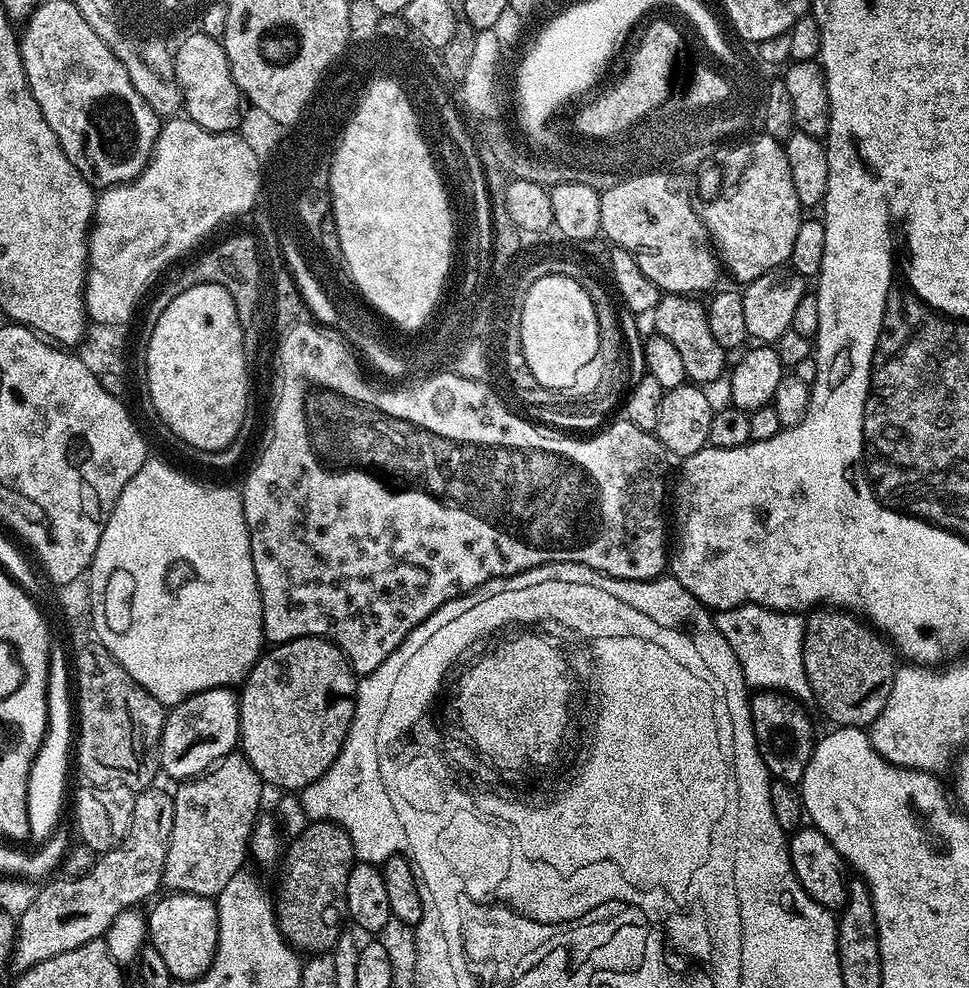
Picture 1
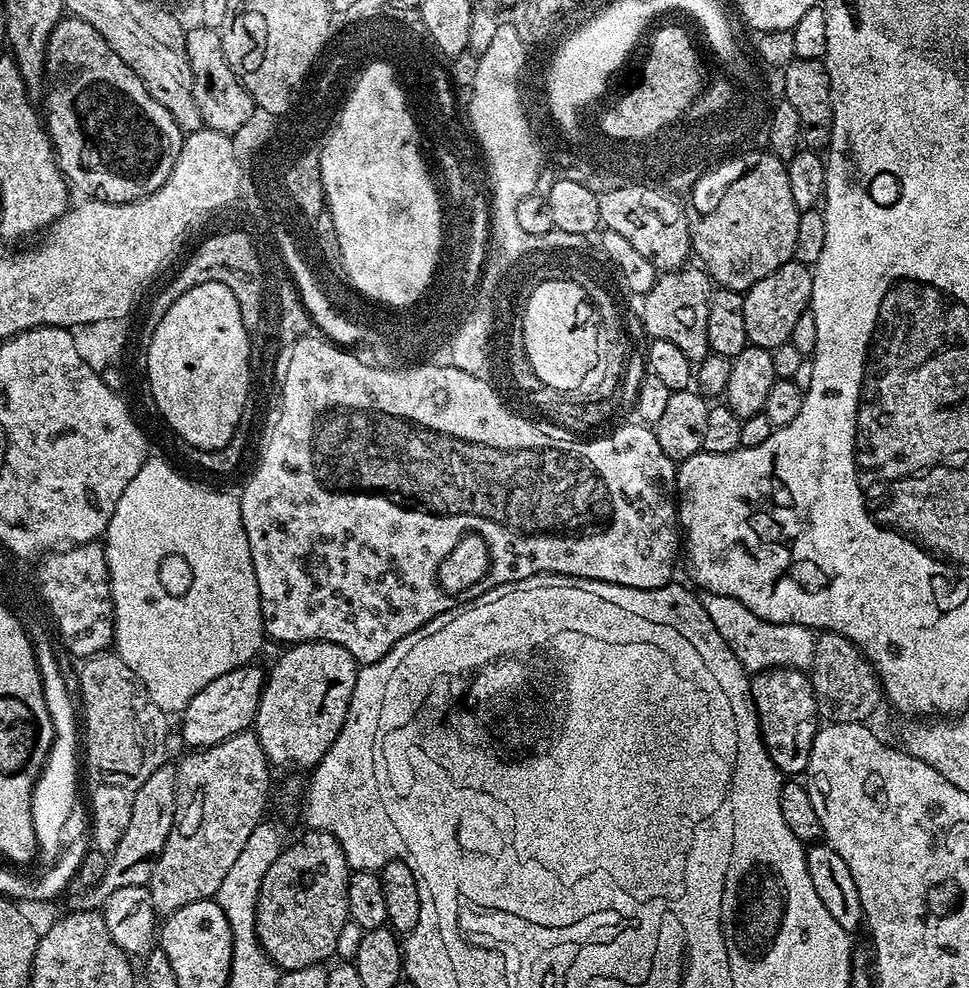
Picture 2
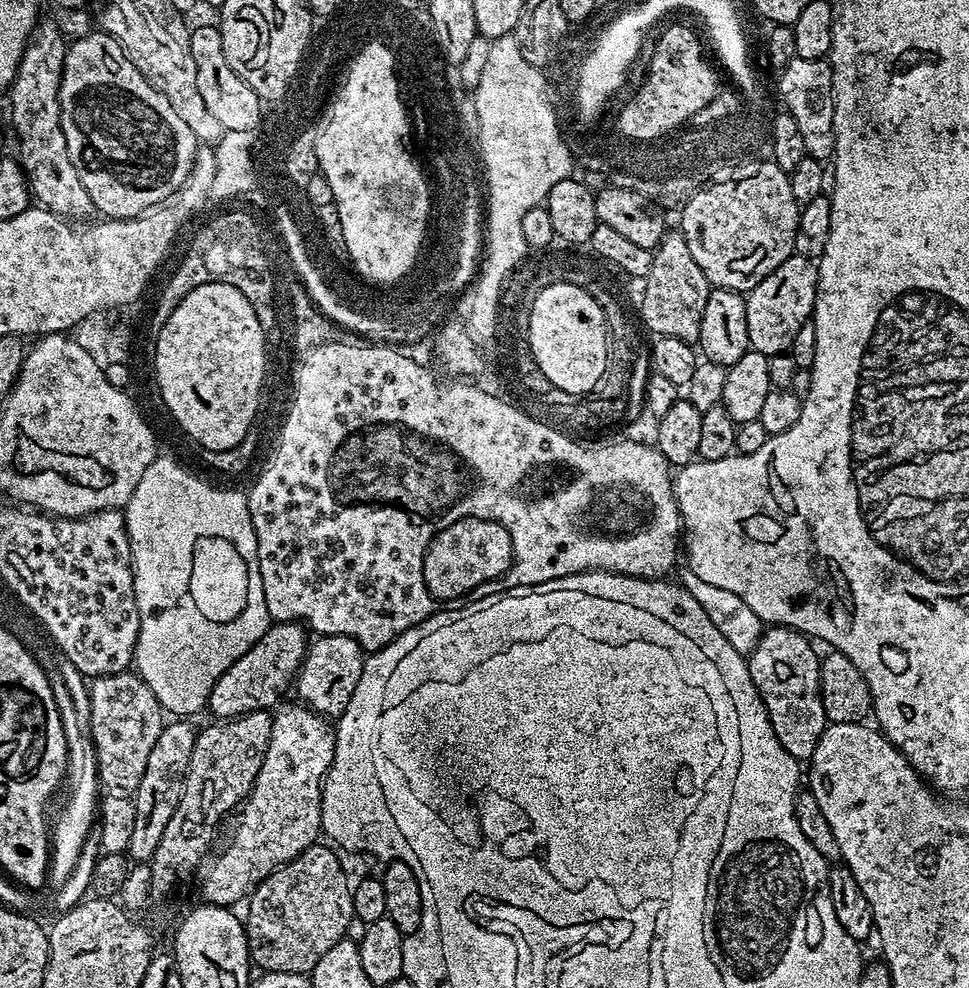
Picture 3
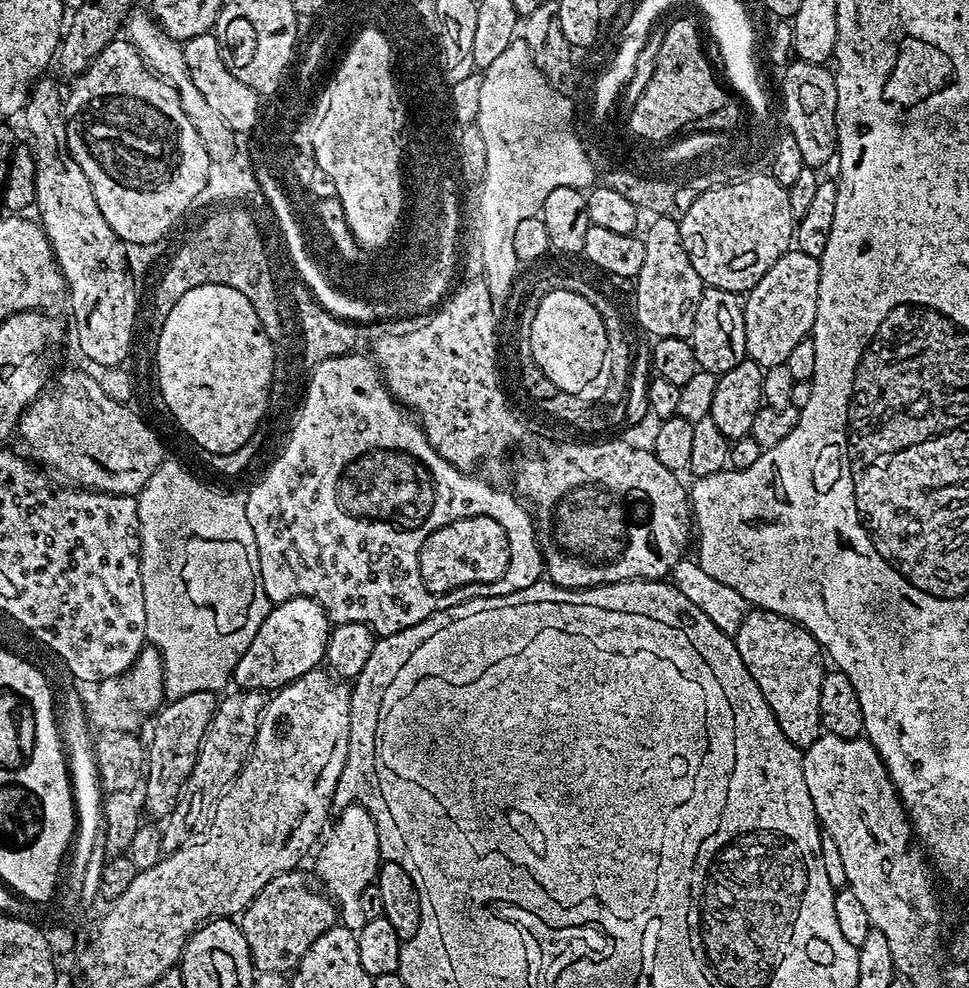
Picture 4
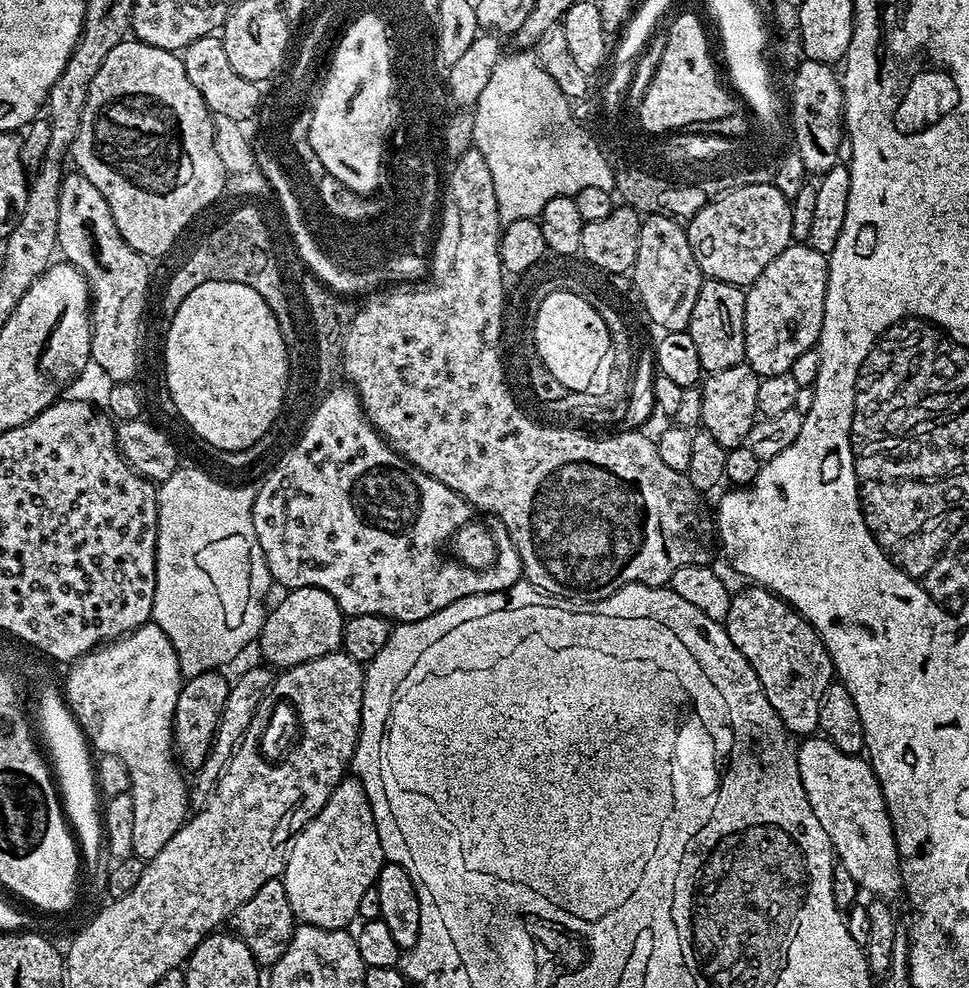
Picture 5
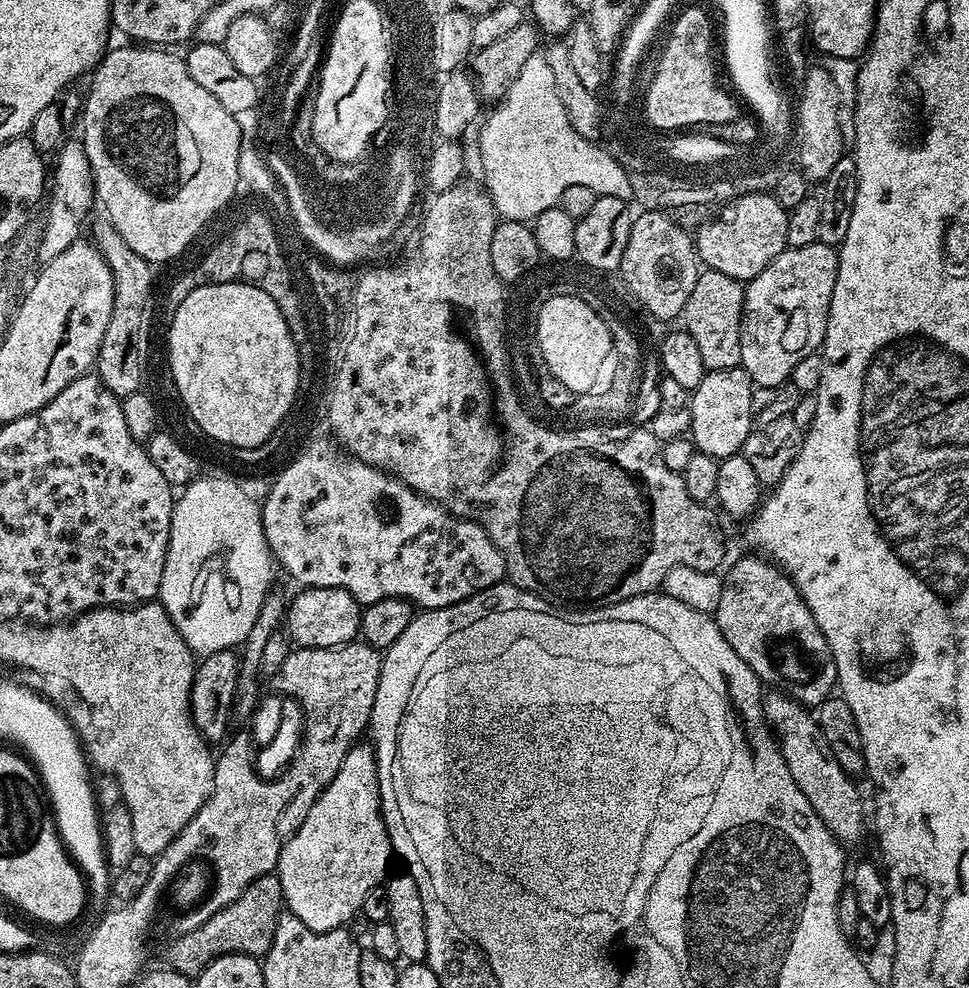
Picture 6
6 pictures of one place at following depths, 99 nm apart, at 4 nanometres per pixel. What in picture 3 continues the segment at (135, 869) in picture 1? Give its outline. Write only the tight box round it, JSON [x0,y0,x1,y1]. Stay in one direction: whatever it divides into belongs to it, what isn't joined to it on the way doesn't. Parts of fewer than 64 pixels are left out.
[127,720,197,861]

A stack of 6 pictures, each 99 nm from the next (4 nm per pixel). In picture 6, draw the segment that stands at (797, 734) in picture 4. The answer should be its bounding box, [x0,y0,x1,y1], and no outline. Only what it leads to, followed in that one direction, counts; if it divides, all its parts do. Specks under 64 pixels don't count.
[714,554,837,706]

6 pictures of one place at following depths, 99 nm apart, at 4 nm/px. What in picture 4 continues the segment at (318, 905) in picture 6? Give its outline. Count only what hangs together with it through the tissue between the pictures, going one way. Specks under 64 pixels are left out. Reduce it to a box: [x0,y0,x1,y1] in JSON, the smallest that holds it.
[315,804,382,933]

